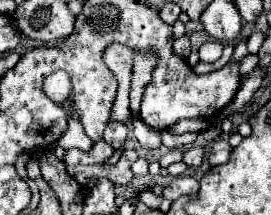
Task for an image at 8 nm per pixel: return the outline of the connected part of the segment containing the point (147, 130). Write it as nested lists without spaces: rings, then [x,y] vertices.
[[[134,118],[132,126],[134,126],[132,132],[134,132],[134,136],[138,138],[138,142],[140,142],[142,148],[148,148],[148,150],[160,148],[160,134],[158,134],[158,130],[150,128],[150,126],[144,124],[140,118]]]

